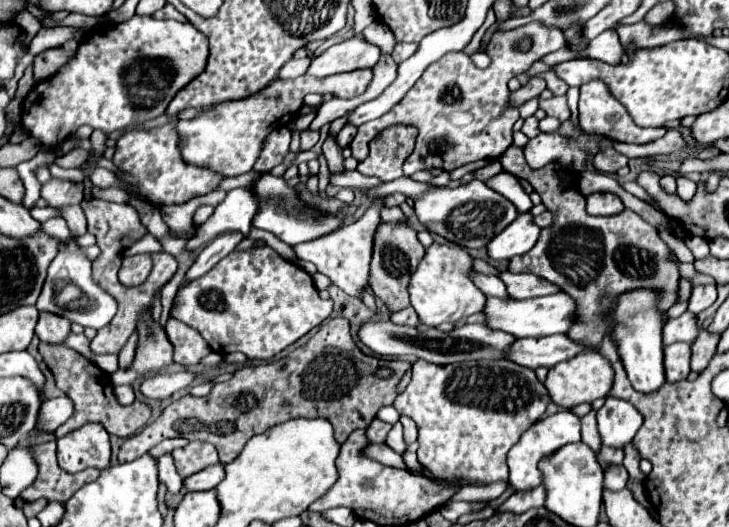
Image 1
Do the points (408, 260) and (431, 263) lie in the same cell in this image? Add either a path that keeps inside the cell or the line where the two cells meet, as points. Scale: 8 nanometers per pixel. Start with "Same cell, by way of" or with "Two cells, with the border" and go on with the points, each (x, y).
Two cells, with the border (411, 306), (408, 286), (413, 273), (419, 266), (420, 260), (425, 255), (426, 249)

